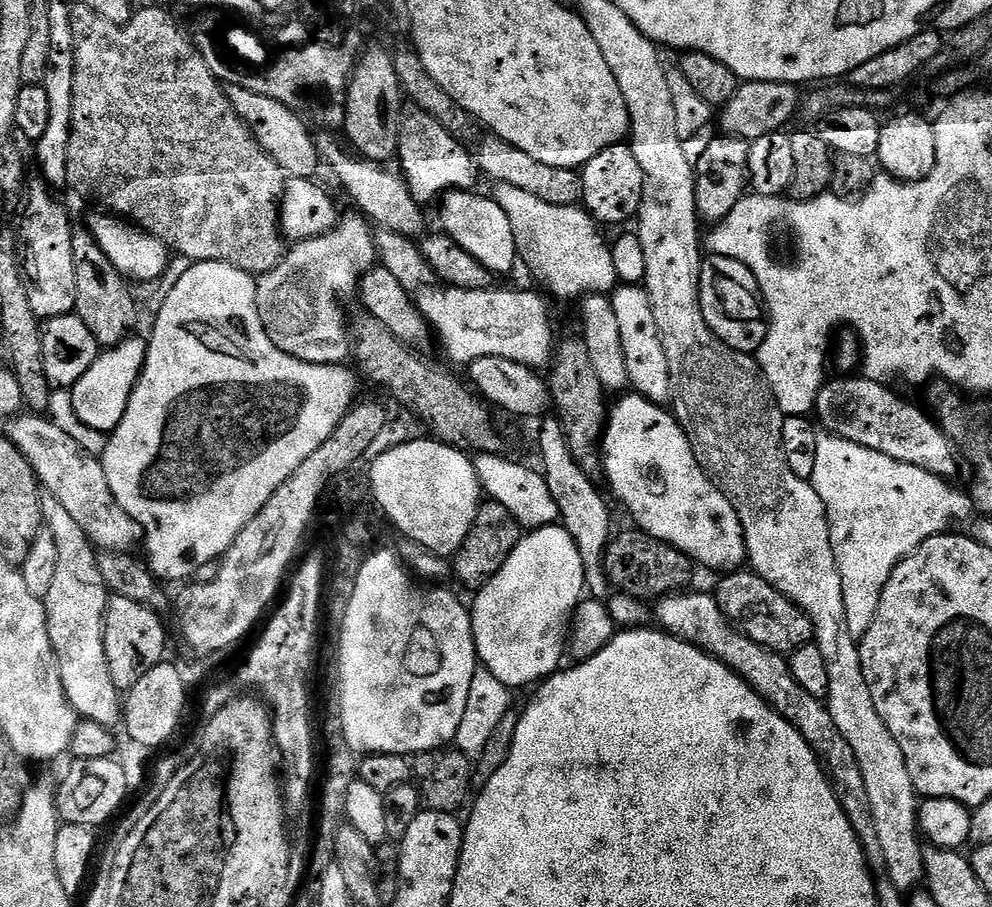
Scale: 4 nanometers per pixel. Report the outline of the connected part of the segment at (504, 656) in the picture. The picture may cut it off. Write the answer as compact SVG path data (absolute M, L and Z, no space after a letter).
M563 526L521 535L502 570L475 593L476 601L470 604L479 663L513 690L547 680L561 667L560 659L565 659L572 615L585 592L582 558Z

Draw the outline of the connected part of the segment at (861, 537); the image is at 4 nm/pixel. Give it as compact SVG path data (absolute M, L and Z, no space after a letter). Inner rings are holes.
M856 448L856 460L848 464L856 476L843 476L840 464L836 460L821 459L814 462L814 474L811 484L822 498L828 511L830 526L830 546L834 546L834 558L838 562L838 574L842 574L842 598L846 602L846 626L852 637L859 642L866 634L874 614L878 610L878 602L894 566L910 555L922 542L935 536L945 535L959 520L967 518L974 512L974 501L967 491L959 492L951 488L944 478L926 478L921 468L909 464L900 464L894 458L886 458L882 454L872 452L868 448Z

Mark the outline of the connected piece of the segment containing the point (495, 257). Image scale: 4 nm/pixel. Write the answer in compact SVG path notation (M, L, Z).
M476 190L448 191L442 196L440 204L440 220L444 223L443 231L466 254L478 258L486 270L493 274L508 272L515 264L518 264L516 251L516 239L514 238L514 226L510 226L510 218L506 218L506 210L498 206L498 202L491 195L479 196Z

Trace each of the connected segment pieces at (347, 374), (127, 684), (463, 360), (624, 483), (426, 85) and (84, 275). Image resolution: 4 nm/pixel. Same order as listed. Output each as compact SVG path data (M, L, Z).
M196 262L188 266L188 269L177 278L176 285L169 290L168 297L165 298L164 305L161 306L160 313L156 316L156 325L152 328L152 337L147 337L146 343L148 345L148 353L144 359L144 369L140 372L140 381L137 382L136 388L132 391L132 397L126 406L126 414L122 414L122 422L118 422L116 429L108 436L108 444L104 447L102 463L104 465L104 473L106 474L106 482L110 486L110 494L115 498L116 505L127 514L129 520L142 533L142 548L144 544L145 550L148 551L146 563L151 568L153 576L161 582L169 582L168 580L184 580L180 582L188 582L193 579L195 571L201 569L206 562L214 562L223 557L224 553L228 551L228 548L234 542L234 538L238 538L238 534L242 534L242 530L246 530L250 518L254 518L254 514L258 514L258 510L262 510L262 506L266 506L270 494L274 494L274 490L278 490L278 486L282 486L282 482L286 482L298 470L298 466L301 466L302 462L306 461L306 458L309 458L310 454L314 454L331 435L335 434L335 428L339 426L344 416L357 403L357 373L355 371L352 373L348 369L348 366L344 364L311 364L310 362L302 362L298 358L294 358L290 354L278 350L278 346L274 346L274 342L270 342L270 338L262 326L262 318L258 314L258 306L256 305L256 280L249 272L243 272L234 266L223 264L222 262Z
M112 596L104 615L104 645L106 662L110 666L110 678L116 687L129 690L148 670L158 666L165 659L164 624L157 613L151 612L130 598Z
M433 286L418 296L420 312L427 318L435 339L440 339L444 352L456 364L467 366L478 358L510 358L510 362L524 364L528 368L544 370L554 359L554 339L552 340L552 316L548 304L536 292L507 292L493 286L486 290L458 290L445 287L441 290Z
M624 394L617 400L604 429L602 472L608 475L613 494L636 519L635 527L684 552L697 565L717 568L720 574L739 569L748 555L742 522L704 472L675 416L644 396Z
M402 50L393 55L395 72L398 74L400 87L407 99L418 104L424 112L436 118L450 136L462 145L470 156L475 160L476 167L486 177L492 178L495 183L517 186L526 194L539 198L554 206L575 207L582 198L581 178L575 169L548 166L538 162L536 158L530 157L522 150L510 146L504 139L498 138L491 131L477 122L468 112L458 106L456 100L448 94L430 76L425 67L422 66L420 56L413 50Z
M77 227L72 233L72 249L74 250L74 294L76 295L75 315L86 322L90 334L94 336L101 349L115 348L116 345L129 339L132 327L136 324L136 300L132 297L129 281L114 266L106 254L98 246L87 227Z

